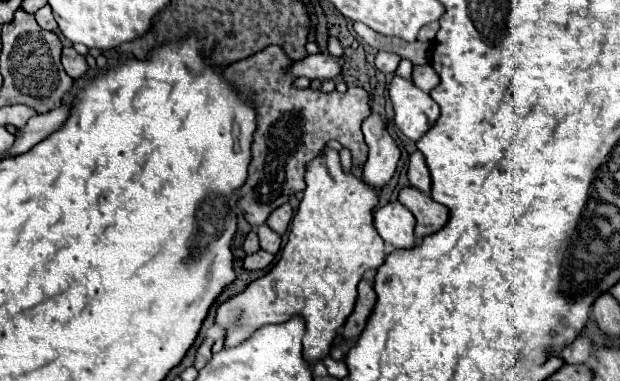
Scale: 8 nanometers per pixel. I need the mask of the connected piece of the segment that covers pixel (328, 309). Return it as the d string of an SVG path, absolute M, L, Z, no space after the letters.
M376 114L368 116L368 120L362 124L362 132L364 132L366 144L370 148L368 162L364 164L364 172L362 172L362 180L368 186L360 178L356 178L354 174L342 172L340 158L338 158L336 150L326 148L326 150L322 150L318 160L312 160L312 164L308 164L304 198L298 206L296 216L290 222L288 242L282 250L280 260L274 264L274 268L268 274L250 282L242 292L238 292L236 296L232 296L224 304L220 304L216 310L215 323L226 329L224 346L238 346L244 340L248 340L262 326L282 324L282 322L288 322L292 316L302 316L306 320L306 336L304 336L304 350L302 350L304 360L308 364L314 364L314 362L326 358L330 344L338 334L338 328L344 326L346 318L350 316L350 312L354 308L356 286L362 280L362 274L366 270L380 268L384 264L384 258L386 258L384 240L378 236L378 232L372 224L372 208L378 202L376 190L382 190L386 186L386 182L390 182L390 178L396 170L400 150L394 144L394 140L390 138L388 130L384 128L382 118Z

